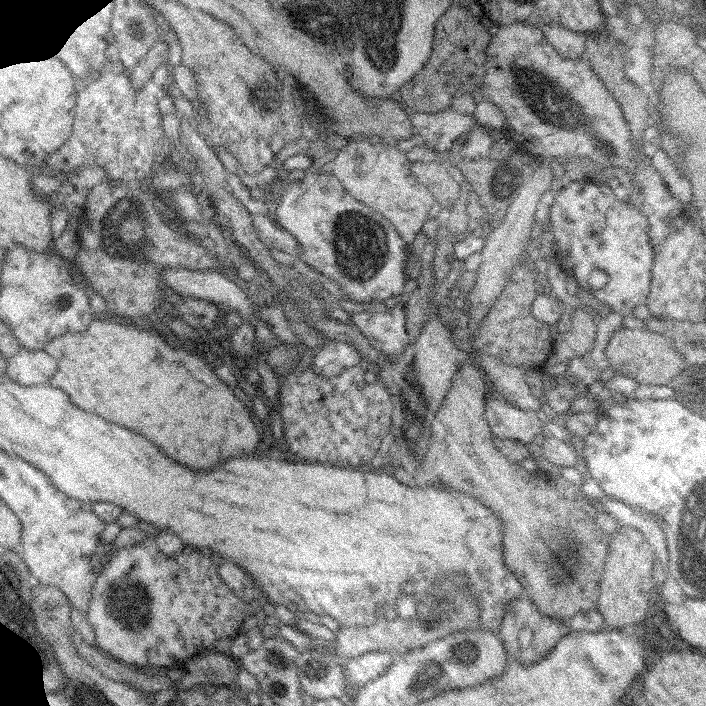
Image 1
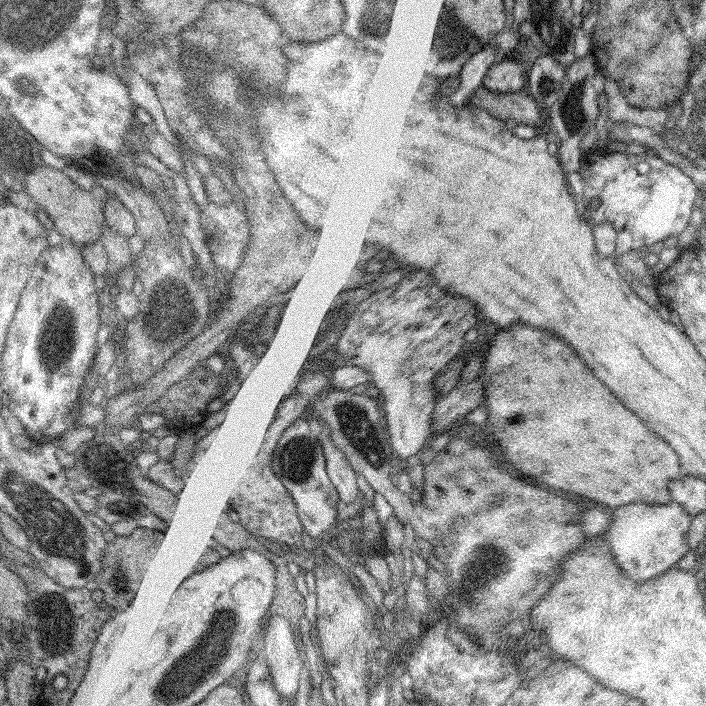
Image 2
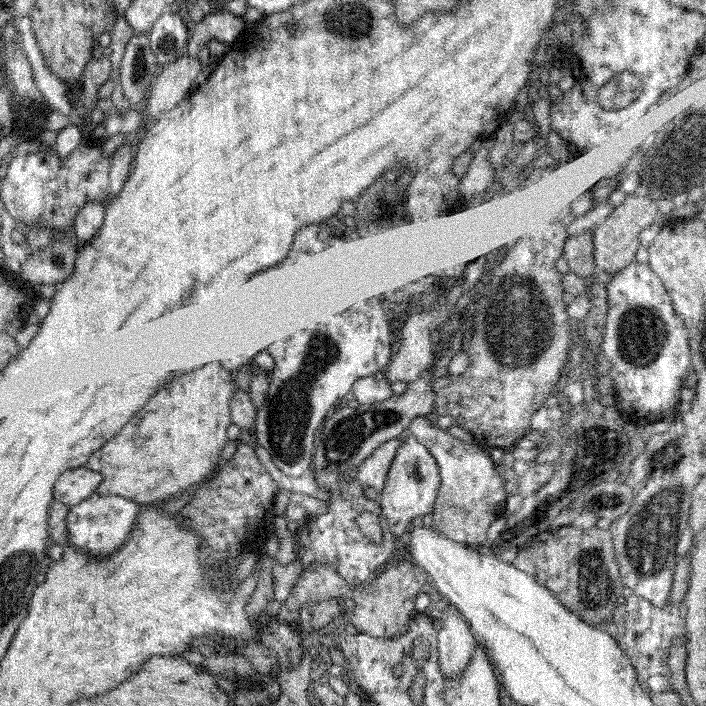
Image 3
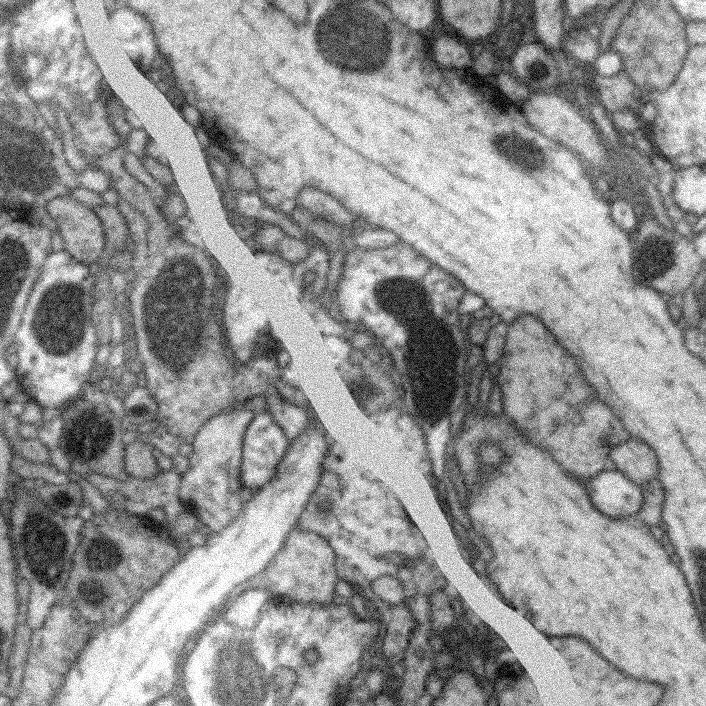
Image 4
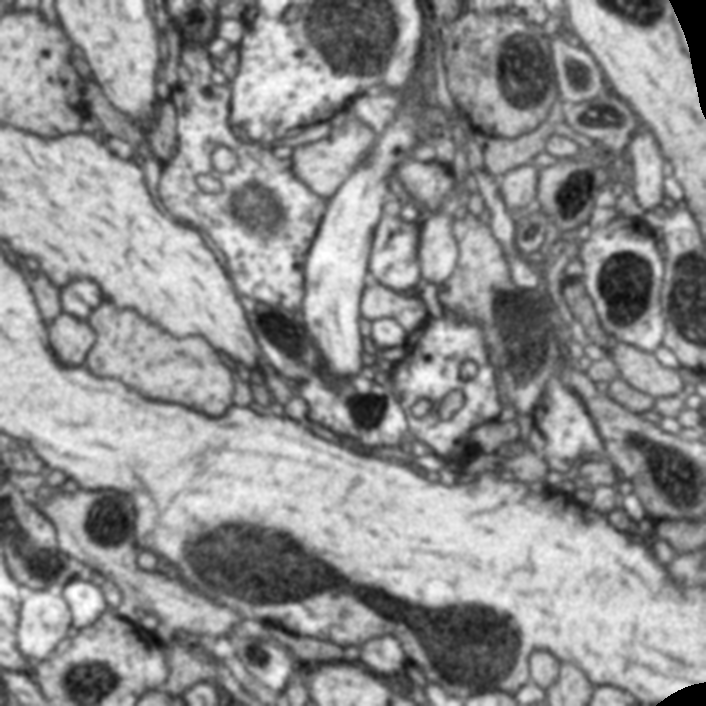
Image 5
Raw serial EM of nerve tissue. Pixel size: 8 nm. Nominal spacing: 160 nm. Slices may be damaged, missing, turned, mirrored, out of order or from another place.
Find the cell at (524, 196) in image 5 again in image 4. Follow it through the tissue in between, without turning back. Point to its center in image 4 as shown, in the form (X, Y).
(139, 461)

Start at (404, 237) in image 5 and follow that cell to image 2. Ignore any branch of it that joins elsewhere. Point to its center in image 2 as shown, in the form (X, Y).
(299, 462)

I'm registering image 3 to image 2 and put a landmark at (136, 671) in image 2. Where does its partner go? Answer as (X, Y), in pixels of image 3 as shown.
(604, 686)

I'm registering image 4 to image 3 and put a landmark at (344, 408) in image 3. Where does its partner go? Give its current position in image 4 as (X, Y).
(377, 358)

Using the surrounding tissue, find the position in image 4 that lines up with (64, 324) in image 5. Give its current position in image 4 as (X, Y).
(638, 468)

